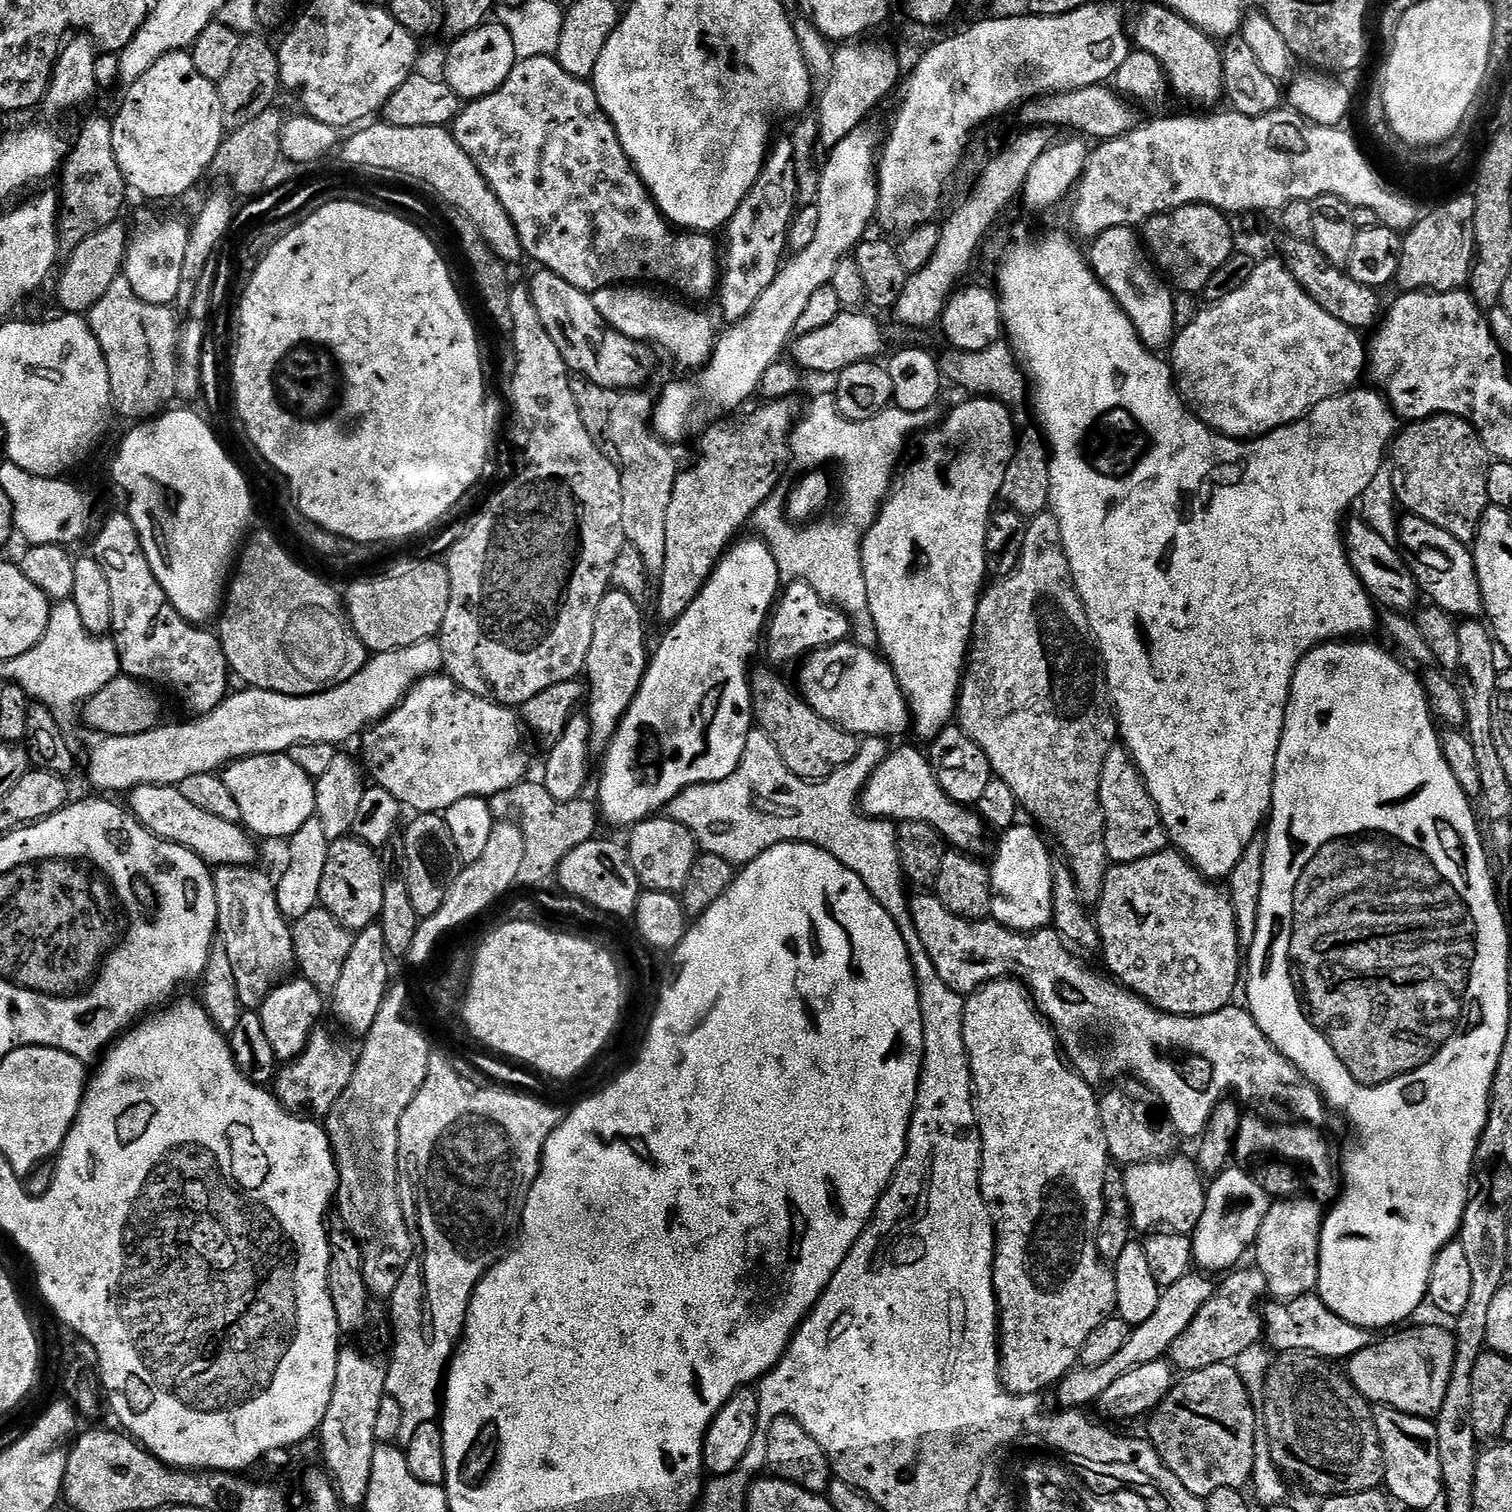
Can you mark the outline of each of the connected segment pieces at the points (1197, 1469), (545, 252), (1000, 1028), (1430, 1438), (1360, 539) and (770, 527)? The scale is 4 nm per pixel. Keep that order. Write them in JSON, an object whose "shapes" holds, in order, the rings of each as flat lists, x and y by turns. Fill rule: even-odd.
{"shapes":[[[1231,1363,1215,1364,1181,1375,1173,1383,1168,1397,1157,1406,1147,1421,1147,1439,1152,1441,1154,1450,1168,1467,1171,1479,1176,1479,1189,1492,1189,1497,1207,1498,1212,1492,1223,1487,1238,1490,1236,1488,1247,1485,1252,1479,1258,1412,1257,1409,1256,1412,1252,1409,1252,1400,1248,1397,1248,1388,1244,1385,1243,1378,1232,1368,1235,1367]],[[555,55,526,58,525,60,517,59,512,65,506,82,502,82,502,86,498,86,498,90,465,103,461,107,460,115,456,117,450,131,452,137,458,142,458,146,462,146,462,150,466,150,466,154,476,163,478,170,486,178,490,190,494,190,498,202,510,216,510,222,514,224,514,230,518,232,523,255,537,260,540,263,537,265,541,269,558,274,558,278,566,278,566,282,570,282,570,286,578,286,578,290,589,294,603,288,632,286,637,282,648,282,644,280,653,280,656,284,677,288,681,292,681,294,679,293,681,297,693,296,696,300,704,300,711,292,713,295,717,291,721,265,718,263,718,244,712,241,715,239,703,232,677,230,665,220,664,215,656,208,656,203,652,201,652,195,648,193,647,186,641,182,640,176,633,170,630,158,618,138,616,128,612,125,610,117,601,110,591,83,566,74,566,70,562,70,562,66,556,61]],[[1005,978,1002,980,992,980,990,983,981,986,974,993,971,993,964,1002,964,1041,966,1042,966,1050,968,1051,968,1061,970,1062,970,1070,972,1071,972,1086,974,1089,974,1103,976,1106,976,1119,980,1125,980,1193,984,1196,984,1202,988,1206,989,1212,992,1214,992,1222,996,1226,996,1261,992,1267,992,1281,994,1282,994,1290,996,1291,996,1306,998,1309,998,1343,1000,1346,1000,1383,1004,1385,1007,1392,1013,1392,1016,1396,1039,1396,1046,1393,1048,1388,1060,1383,1064,1379,1066,1373,1077,1367,1080,1359,1080,1351,1086,1344,1086,1340,1098,1329,1102,1323,1106,1322,1109,1317,1116,1311,1116,1274,1115,1271,1105,1261,1101,1260,1098,1250,1096,1249,1096,1231,1102,1222,1102,1218,1106,1214,1106,1205,1104,1202,1104,1175,1110,1166,1110,1157,1108,1155,1108,1143,1102,1131,1102,1122,1100,1121,1100,1102,1098,1092,1093,1085,1087,1084,1080,1077,1080,1073,1076,1072,1068,1063,1067,1059,1062,1055,1062,1049,1056,1039,1056,1034,1052,1030,1052,1025,1040,1015,1035,1004,1030,999,1030,993,1015,978]],[[1397,1408,1375,1409,1376,1429,1380,1435,1380,1443,1384,1446,1384,1484,1390,1489,1393,1501,1404,1500,1408,1508,1428,1508,1436,1499,1442,1496,1443,1476,1442,1467,1438,1458,1438,1430,1431,1419,1422,1416,1411,1416,1405,1412,1399,1412]],[[1349,519,1343,525,1344,552,1348,555,1354,574,1364,583,1364,589,1381,609,1389,608,1392,612,1408,612,1417,607,1418,589,1412,572,1406,566,1401,549,1396,544,1386,542,1365,520],[1384,607,1384,608,1383,608]],[[835,395,814,397,808,413,799,417,788,437,788,452,804,470,820,470,828,466,824,464,836,464,840,471,838,492,844,495,841,516,829,524,808,522,797,527,788,519,786,500,780,494,769,496,768,501,752,513,751,527,761,532,757,533,771,550,774,562,778,562,781,581,805,582,827,604,839,608,850,618,850,632,857,644,872,646,877,643,874,618,868,612,866,578,860,557,864,535,880,517,880,507,892,491,901,467,900,455,904,452,904,443,915,432,920,434,931,429,938,420,936,411,935,407,931,407,925,412,907,412,889,406,869,420,848,420,836,409]]]}

